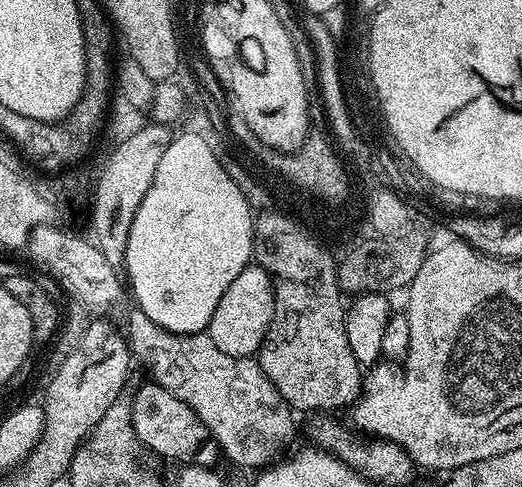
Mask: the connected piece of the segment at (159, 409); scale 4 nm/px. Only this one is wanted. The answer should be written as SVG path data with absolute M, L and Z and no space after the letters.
M147 381L136 393L135 399L130 400L130 405L135 435L146 450L148 447L153 454L163 459L172 459L175 465L187 465L192 461L207 465L217 455L216 444L209 438L201 417L197 417L197 413L193 413L185 401L177 401L169 389L161 389L161 385Z

